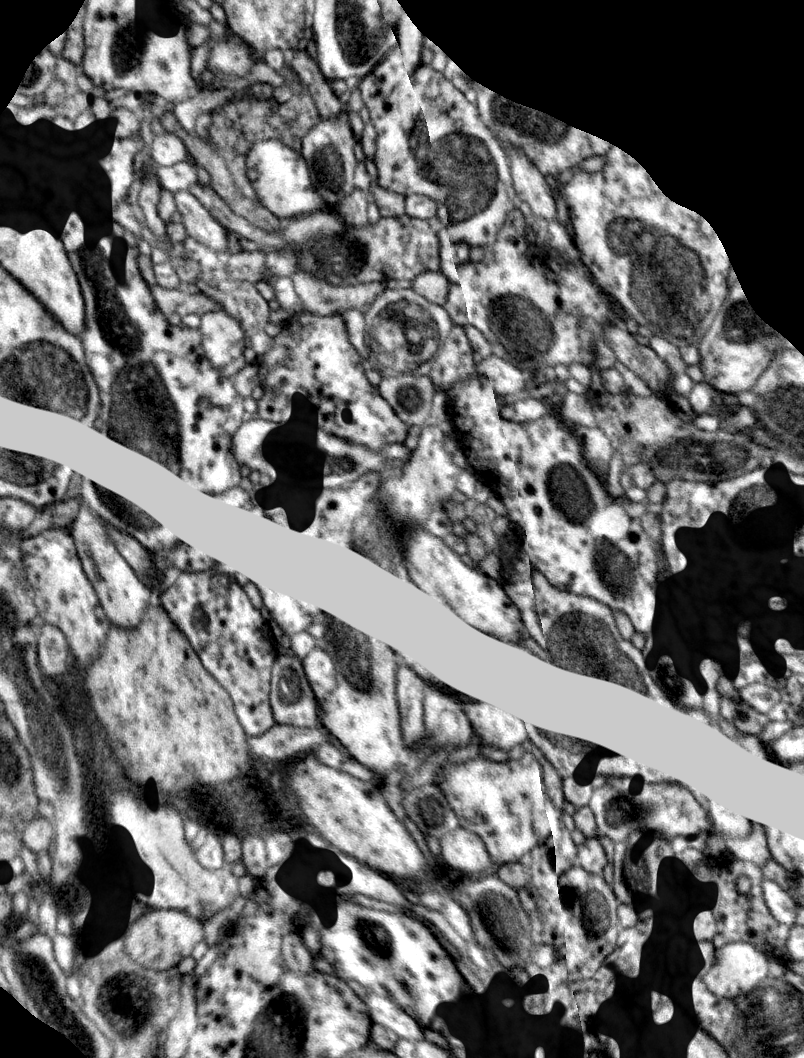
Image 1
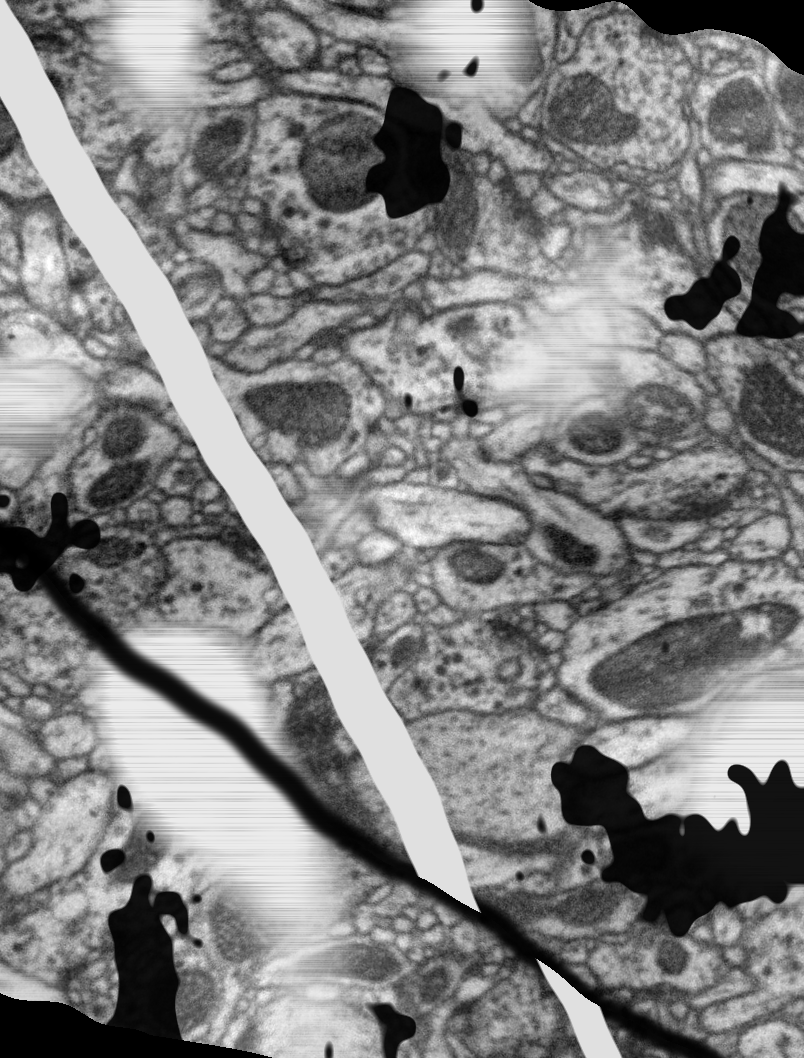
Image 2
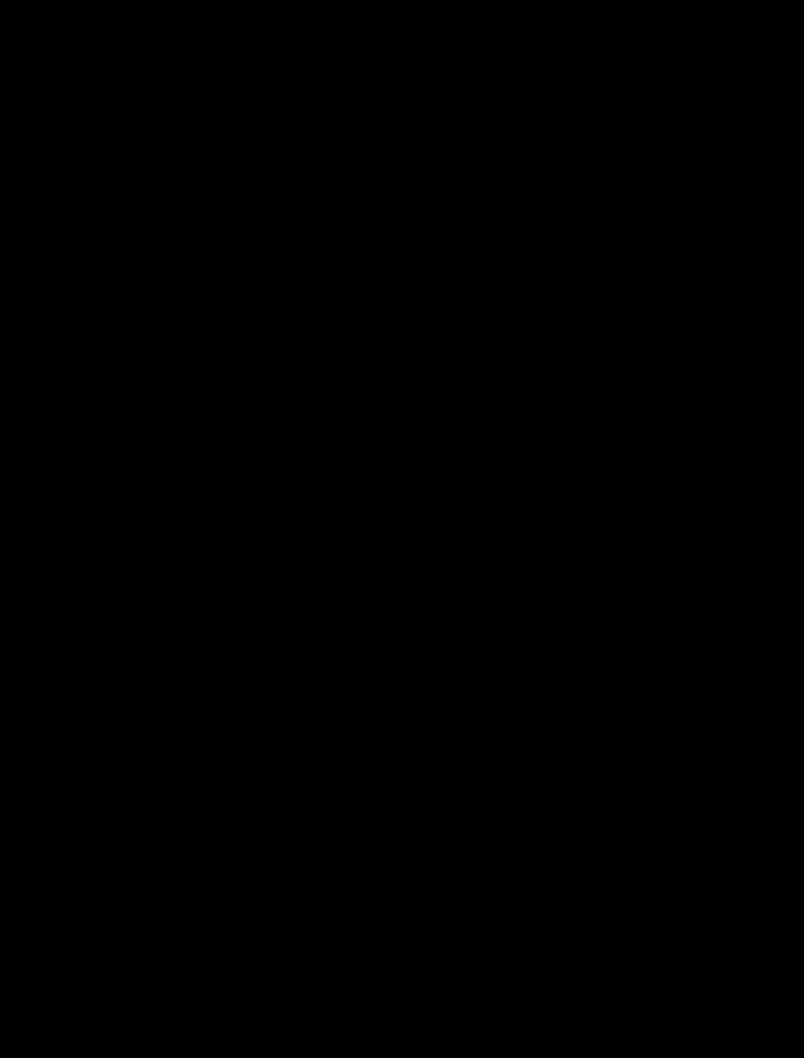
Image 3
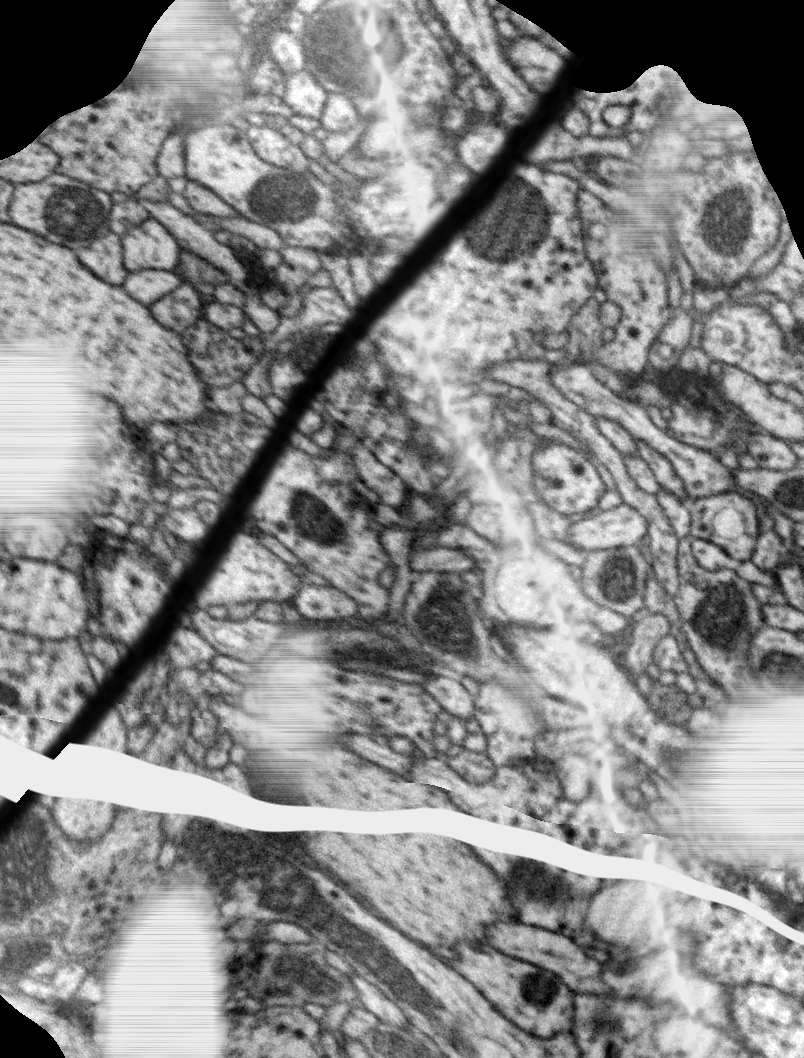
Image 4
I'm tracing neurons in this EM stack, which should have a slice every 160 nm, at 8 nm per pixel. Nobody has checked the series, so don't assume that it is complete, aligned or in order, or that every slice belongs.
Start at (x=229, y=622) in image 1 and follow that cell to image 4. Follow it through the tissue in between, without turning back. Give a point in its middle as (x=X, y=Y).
(x=326, y=697)

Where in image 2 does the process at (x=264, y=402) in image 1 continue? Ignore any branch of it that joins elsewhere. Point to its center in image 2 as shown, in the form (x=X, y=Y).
(x=660, y=537)

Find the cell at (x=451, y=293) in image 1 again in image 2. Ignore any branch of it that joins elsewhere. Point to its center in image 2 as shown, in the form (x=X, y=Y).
(x=632, y=331)

